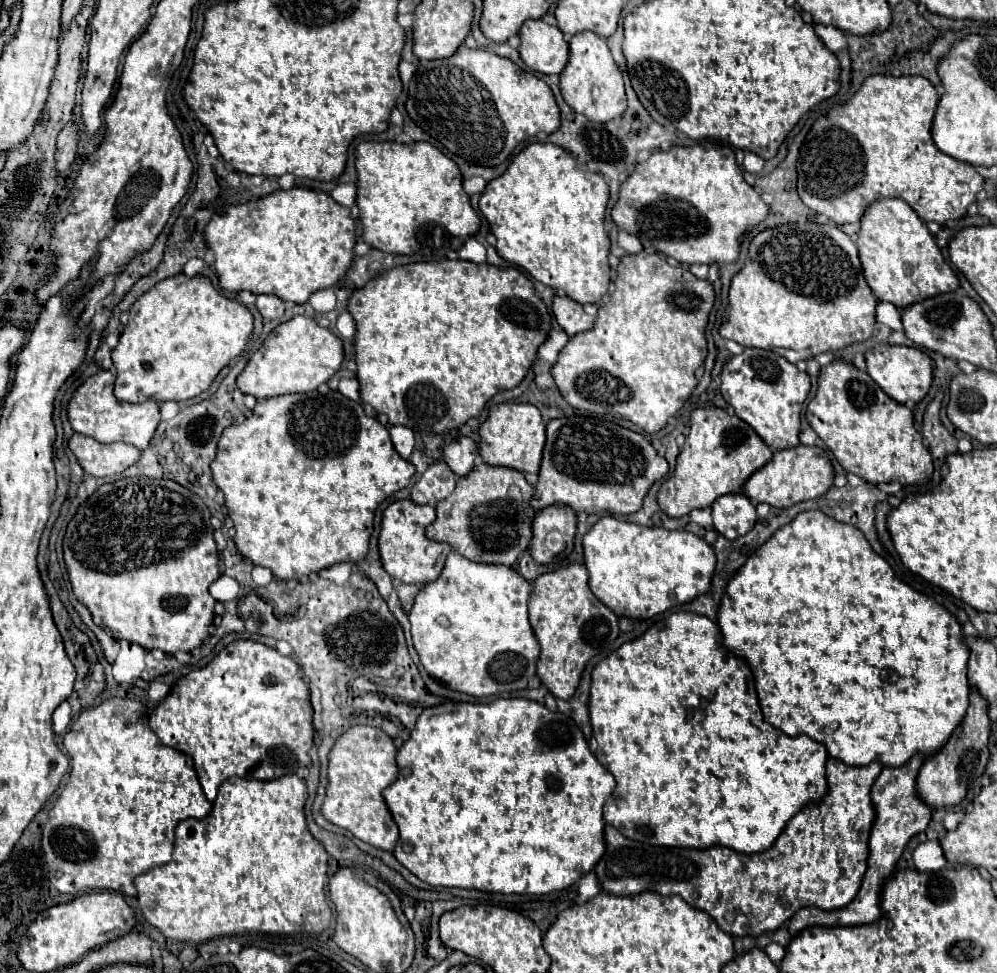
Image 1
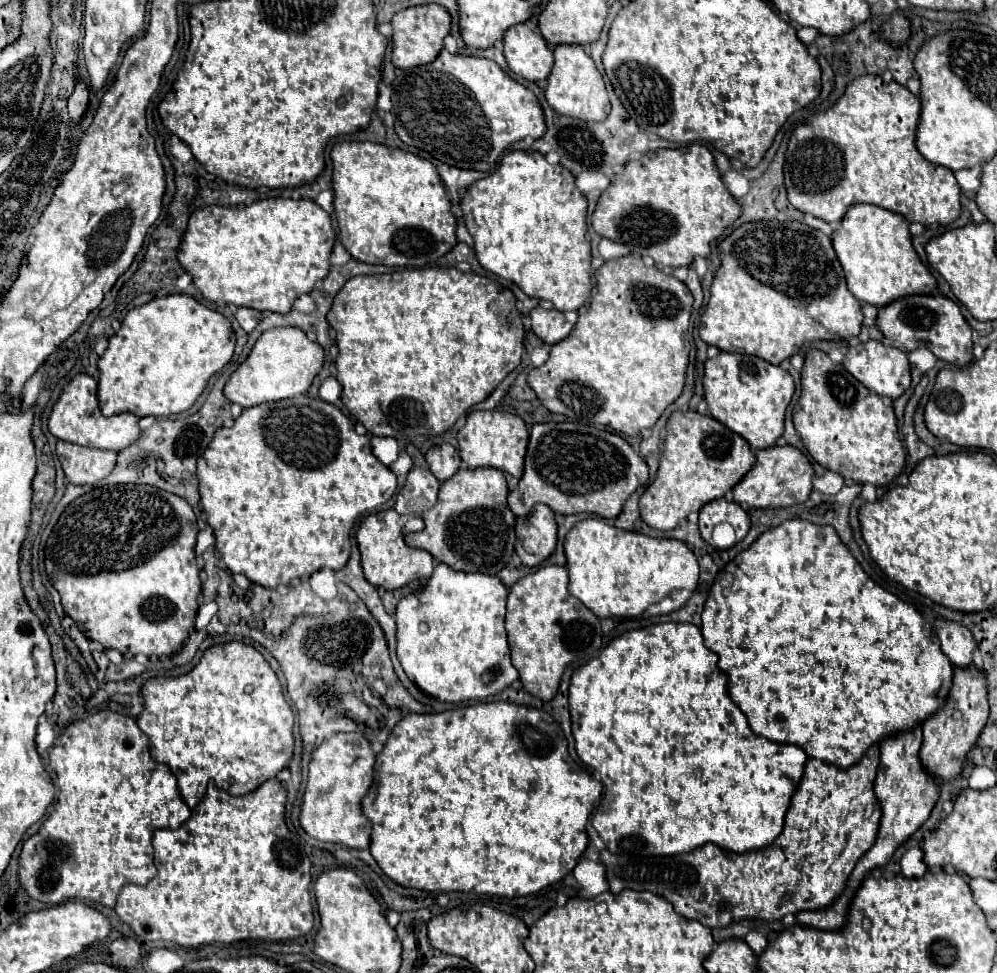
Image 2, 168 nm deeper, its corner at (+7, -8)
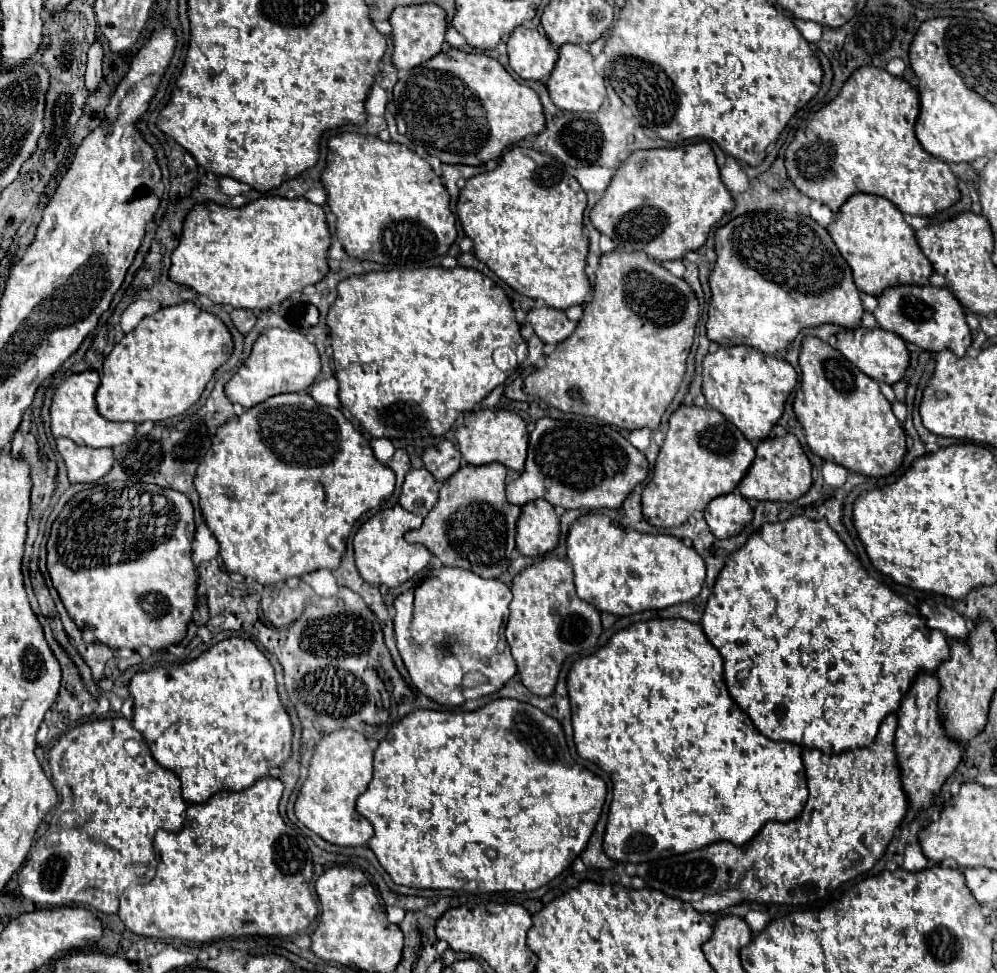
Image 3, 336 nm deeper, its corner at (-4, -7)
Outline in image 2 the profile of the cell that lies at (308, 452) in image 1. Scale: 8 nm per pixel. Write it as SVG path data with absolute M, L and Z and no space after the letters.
M306 395L284 399L284 401L262 403L256 407L244 409L232 427L220 427L216 431L216 435L212 437L212 443L206 447L206 451L198 459L196 477L198 477L198 493L200 493L202 511L206 513L206 521L214 531L216 551L220 553L222 561L226 563L226 569L232 573L242 573L252 583L262 585L266 589L276 589L280 583L288 585L290 579L308 577L310 573L322 569L322 567L330 567L332 571L342 569L350 557L350 531L352 531L356 519L362 513L384 505L396 491L396 475L372 455L372 445L370 445L368 435L358 435L354 431L352 421L336 405L330 405L322 399L310 399Z

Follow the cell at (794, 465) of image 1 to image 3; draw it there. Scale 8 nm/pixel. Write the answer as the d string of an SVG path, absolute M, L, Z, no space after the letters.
M793 434L785 436L775 436L767 438L765 442L757 444L757 458L751 464L747 476L739 484L739 492L745 498L755 498L755 500L773 500L773 502L795 502L803 494L809 492L813 486L813 476L811 476L811 462L799 444L799 440Z

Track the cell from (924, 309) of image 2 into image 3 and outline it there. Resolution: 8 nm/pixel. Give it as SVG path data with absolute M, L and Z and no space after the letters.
M895 286L879 296L879 308L873 312L883 330L899 334L903 340L921 346L929 352L951 350L955 356L963 358L973 342L969 324L965 322L965 312L959 300L949 288L937 286Z

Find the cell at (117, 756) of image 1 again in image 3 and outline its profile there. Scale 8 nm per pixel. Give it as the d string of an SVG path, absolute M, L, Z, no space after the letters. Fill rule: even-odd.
M123 716L83 722L63 734L49 750L49 766L51 780L61 796L61 802L51 818L45 838L41 836L35 842L29 852L29 860L19 870L21 894L37 904L85 904L105 914L115 914L119 910L119 896L127 886L147 884L155 878L159 864L159 856L153 848L155 832L159 828L183 828L187 802L181 796L181 782L175 772L159 766L159 762L151 756L151 750L141 732L135 730L133 724ZM61 780L67 782L69 790L61 790Z

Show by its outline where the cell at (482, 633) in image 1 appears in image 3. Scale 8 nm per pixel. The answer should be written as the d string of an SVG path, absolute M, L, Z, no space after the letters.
M433 568L429 576L411 592L395 600L395 640L399 654L411 674L413 684L431 700L445 706L459 706L465 700L481 698L501 690L515 674L517 664L505 640L505 624L509 618L511 590L499 580L487 580L463 568Z

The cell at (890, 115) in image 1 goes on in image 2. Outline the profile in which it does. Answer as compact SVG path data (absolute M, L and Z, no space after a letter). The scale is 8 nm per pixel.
M862 75L862 77L856 77L844 91L844 95L824 113L816 113L812 115L806 123L800 123L792 135L790 135L790 141L788 141L788 149L786 149L786 163L784 163L784 181L786 181L786 191L788 191L788 201L800 209L802 213L812 213L814 217L820 217L824 219L826 223L840 223L840 219L844 217L844 213L856 205L856 203L872 203L872 205L878 205L878 207L884 207L884 209L890 209L894 213L900 213L902 217L906 217L910 223L922 223L924 227L936 223L936 225L948 225L952 223L958 215L960 215L960 185L954 177L954 173L946 167L940 167L940 165L934 165L930 161L926 161L918 149L916 149L916 127L918 127L918 117L920 117L920 99L910 93L904 85L898 85L896 81L882 81L880 75Z

